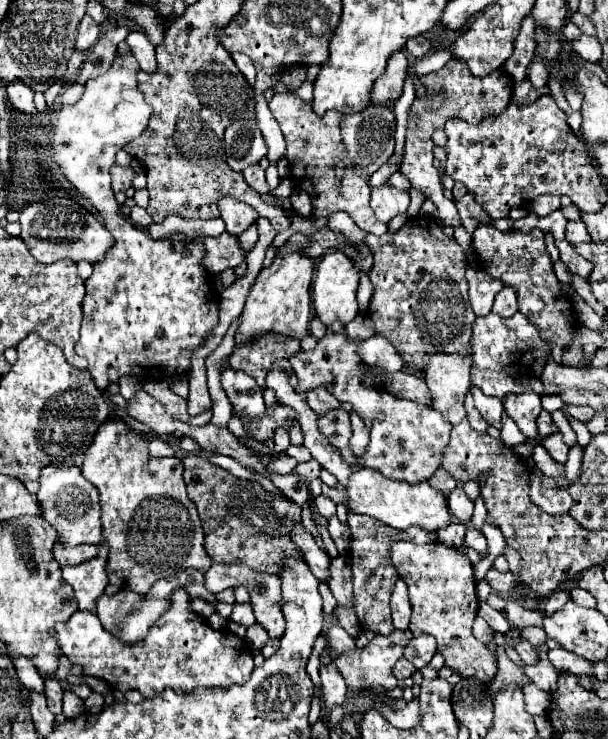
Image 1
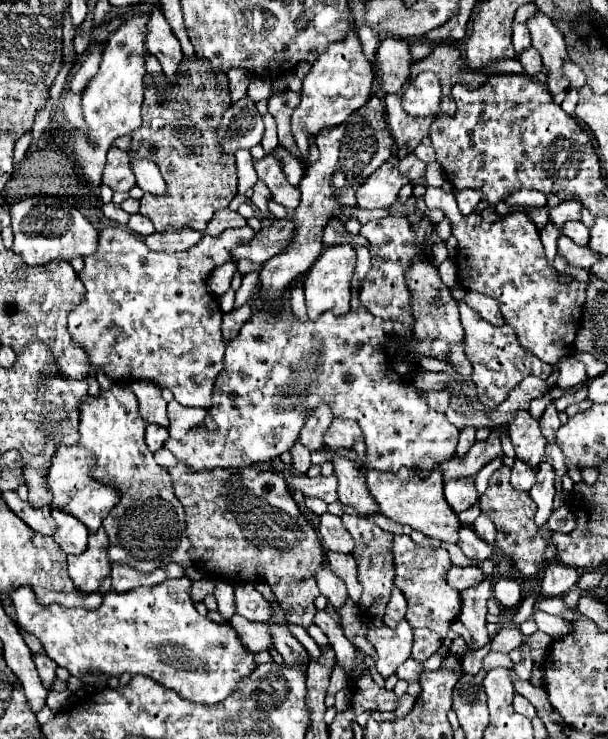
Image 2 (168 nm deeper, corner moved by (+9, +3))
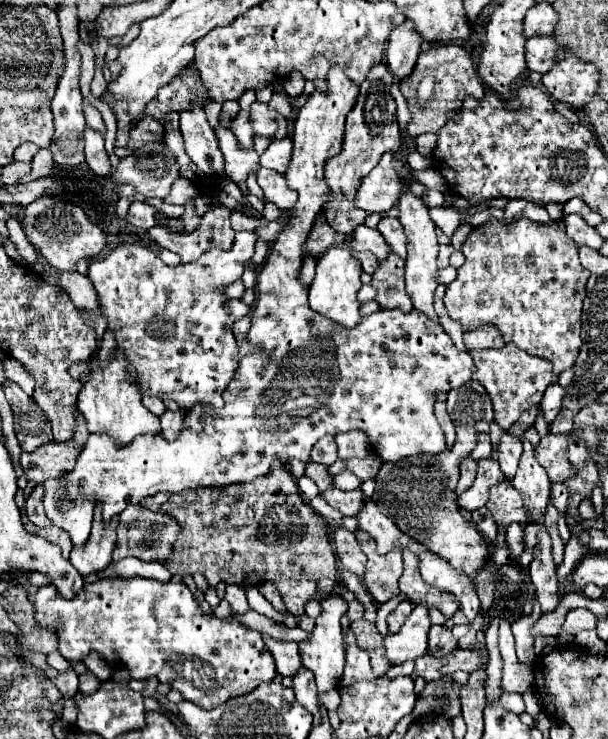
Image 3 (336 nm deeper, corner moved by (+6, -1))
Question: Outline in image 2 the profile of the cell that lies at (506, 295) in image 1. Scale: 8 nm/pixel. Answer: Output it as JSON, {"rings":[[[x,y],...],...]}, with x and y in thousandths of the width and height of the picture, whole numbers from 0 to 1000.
{"rings":[[[768,395],[762,406],[765,406],[765,411],[771,417],[778,417],[791,430],[798,430],[801,436],[808,436],[811,441],[827,441],[831,438],[827,428],[821,422],[821,411],[811,403],[794,401],[788,395]]]}

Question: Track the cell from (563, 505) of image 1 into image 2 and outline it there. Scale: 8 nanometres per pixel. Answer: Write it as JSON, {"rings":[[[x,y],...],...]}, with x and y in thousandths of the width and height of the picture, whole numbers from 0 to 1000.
{"rings":[[[847,622],[847,631],[840,633],[840,658],[854,666],[870,666],[880,655],[880,636],[873,636],[857,622]]]}

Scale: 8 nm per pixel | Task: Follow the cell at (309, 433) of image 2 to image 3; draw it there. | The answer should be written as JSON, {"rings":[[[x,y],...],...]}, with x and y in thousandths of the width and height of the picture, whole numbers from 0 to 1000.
{"rings":[[[533,590],[526,593],[516,606],[513,606],[513,625],[526,625],[533,631],[543,631],[556,622],[553,617],[553,598],[549,590]]]}

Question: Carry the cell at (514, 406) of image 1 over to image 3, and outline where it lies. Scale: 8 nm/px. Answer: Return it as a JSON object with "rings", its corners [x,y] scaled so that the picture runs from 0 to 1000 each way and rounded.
{"rings":[[[862,593],[862,612],[855,620],[852,641],[842,650],[842,658],[859,663],[859,671],[865,671],[865,690],[872,690],[872,706],[885,701],[885,696],[895,696],[901,685],[905,671],[905,650],[898,641],[898,633],[882,622],[878,604]]]}

